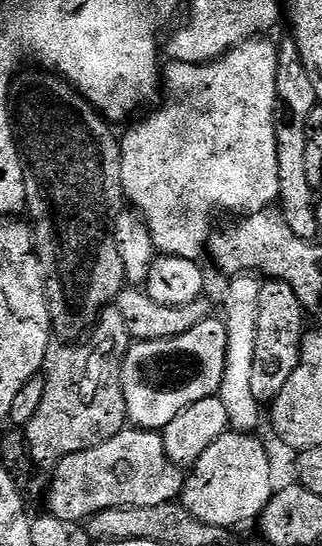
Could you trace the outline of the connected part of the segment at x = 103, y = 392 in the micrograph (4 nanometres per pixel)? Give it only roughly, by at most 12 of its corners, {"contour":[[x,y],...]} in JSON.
{"contour":[[103,310],[85,340],[53,343],[23,429],[34,466],[91,451],[129,421],[131,338]]}

